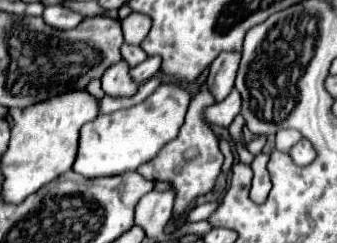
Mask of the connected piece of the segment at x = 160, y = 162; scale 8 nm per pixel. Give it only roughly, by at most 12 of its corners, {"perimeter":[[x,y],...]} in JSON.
{"perimeter":[[207,86],[183,128],[139,166],[147,180],[173,182],[173,222],[221,174],[223,154],[203,118]]}

